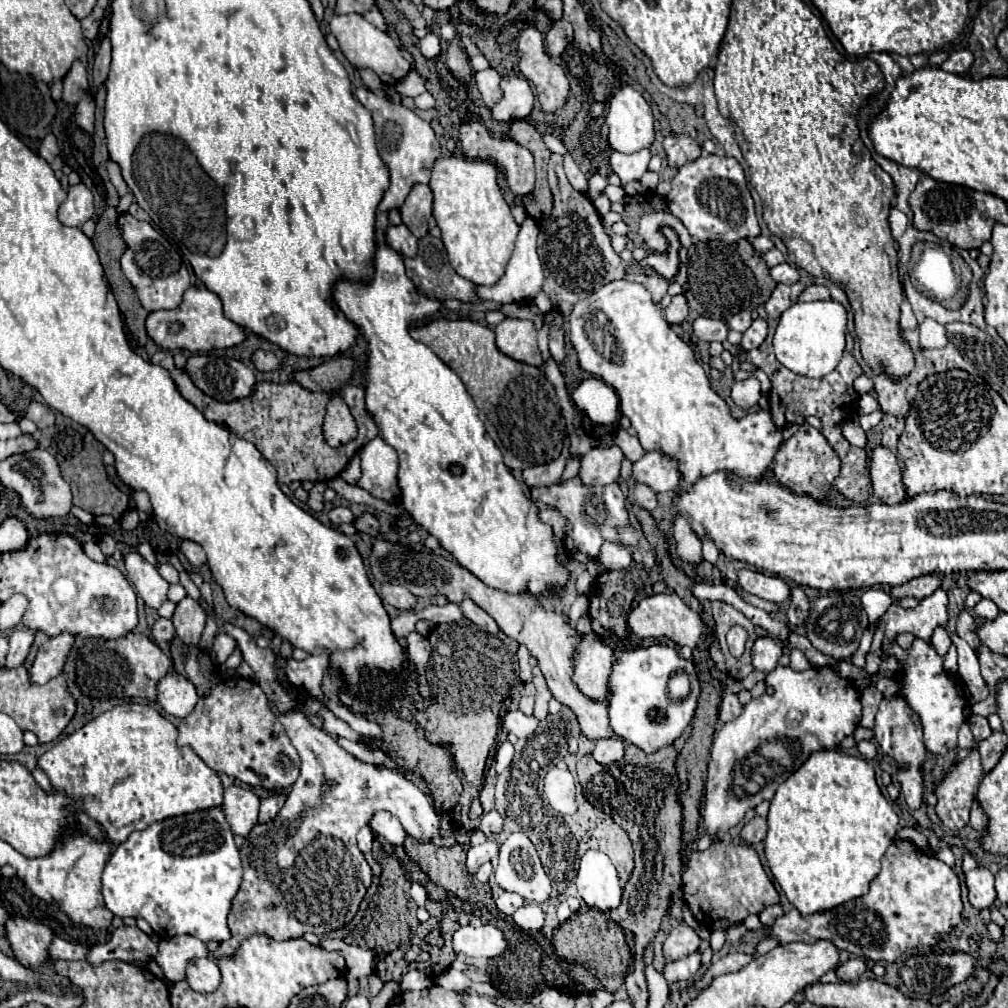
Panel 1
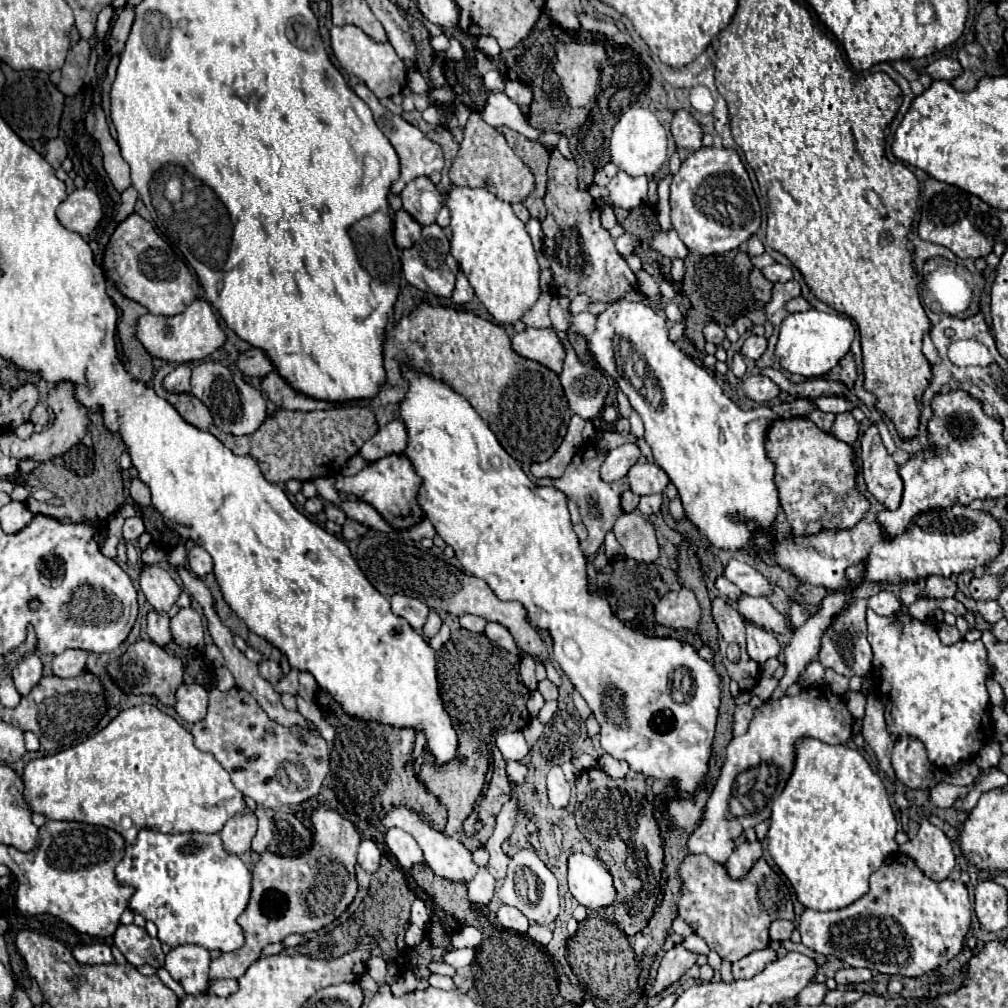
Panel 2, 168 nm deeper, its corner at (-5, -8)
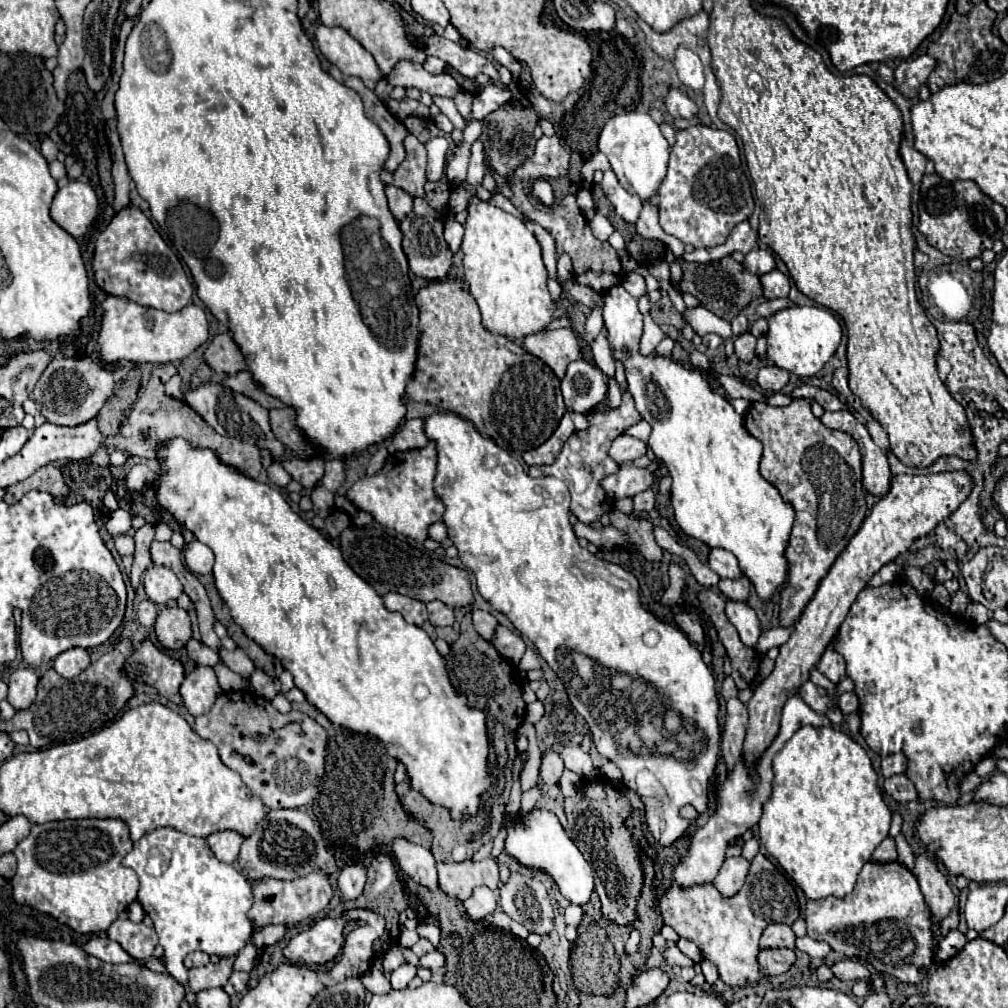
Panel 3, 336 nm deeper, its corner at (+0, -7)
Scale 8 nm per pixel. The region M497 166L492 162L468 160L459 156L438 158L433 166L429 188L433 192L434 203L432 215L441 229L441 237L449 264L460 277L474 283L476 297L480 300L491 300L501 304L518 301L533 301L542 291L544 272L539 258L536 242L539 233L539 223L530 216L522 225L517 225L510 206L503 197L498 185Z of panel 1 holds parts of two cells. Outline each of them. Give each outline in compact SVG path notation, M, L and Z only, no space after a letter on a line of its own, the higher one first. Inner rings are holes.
M459 154L457 157L438 158L428 181L434 197L432 215L441 229L440 239L447 250L449 264L460 277L483 286L495 285L505 274L520 230L499 188L498 171L492 162L468 160Z
M530 216L526 217L525 222L520 225L520 230L515 242L515 248L508 261L505 274L499 282L492 286L474 285L476 297L480 300L491 300L501 304L515 303L518 301L533 301L537 294L542 291L544 283L544 272L539 258L536 242L539 233L539 223Z

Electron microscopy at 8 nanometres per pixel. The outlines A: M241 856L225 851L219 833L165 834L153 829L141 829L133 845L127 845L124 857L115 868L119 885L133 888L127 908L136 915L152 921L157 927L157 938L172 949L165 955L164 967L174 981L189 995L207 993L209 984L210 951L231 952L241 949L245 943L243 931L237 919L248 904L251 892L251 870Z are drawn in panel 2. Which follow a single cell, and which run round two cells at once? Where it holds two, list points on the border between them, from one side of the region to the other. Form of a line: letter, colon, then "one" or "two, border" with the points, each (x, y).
A: two, border (172, 948), (180, 944), (192, 943), (203, 946), (209, 952)

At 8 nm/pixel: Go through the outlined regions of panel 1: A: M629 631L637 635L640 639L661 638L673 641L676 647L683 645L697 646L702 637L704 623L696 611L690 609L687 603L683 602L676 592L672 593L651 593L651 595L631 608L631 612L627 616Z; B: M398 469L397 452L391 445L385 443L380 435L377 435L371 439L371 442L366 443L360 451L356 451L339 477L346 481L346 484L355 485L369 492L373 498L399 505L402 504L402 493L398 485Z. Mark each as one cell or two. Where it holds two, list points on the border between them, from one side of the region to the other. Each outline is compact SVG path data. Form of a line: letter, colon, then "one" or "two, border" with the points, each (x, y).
A: one
B: two, border (360, 451), (359, 476), (355, 484)

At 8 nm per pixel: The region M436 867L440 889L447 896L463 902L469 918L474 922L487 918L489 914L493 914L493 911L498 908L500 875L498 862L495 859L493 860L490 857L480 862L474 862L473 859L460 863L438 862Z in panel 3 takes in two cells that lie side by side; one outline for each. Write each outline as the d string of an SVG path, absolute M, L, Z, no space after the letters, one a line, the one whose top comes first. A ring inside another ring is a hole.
M491 857L486 860L481 860L480 862L474 862L473 859L460 863L438 862L436 863L436 867L440 889L443 890L447 896L451 896L451 898L455 898L461 902L468 900L478 887L486 886L486 888L489 888L491 891L499 892L499 866L498 862Z
M486 886L478 887L468 900L463 901L467 914L474 922L481 921L498 908L499 894Z

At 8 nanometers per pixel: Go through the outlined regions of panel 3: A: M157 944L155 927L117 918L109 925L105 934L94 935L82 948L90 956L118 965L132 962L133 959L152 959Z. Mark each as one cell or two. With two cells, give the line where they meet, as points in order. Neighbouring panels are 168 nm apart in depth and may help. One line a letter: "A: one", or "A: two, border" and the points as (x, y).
A: two, border (104, 934), (117, 941), (134, 958)

